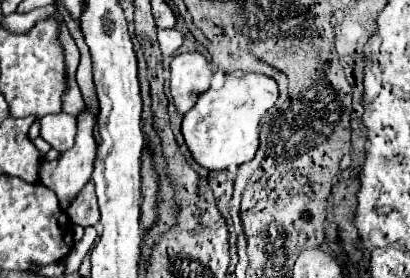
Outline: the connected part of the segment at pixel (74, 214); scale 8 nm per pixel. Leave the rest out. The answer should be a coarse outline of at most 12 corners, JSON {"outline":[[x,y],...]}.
{"outline":[[93,182],[85,184],[77,200],[67,208],[73,224],[99,222]]}

